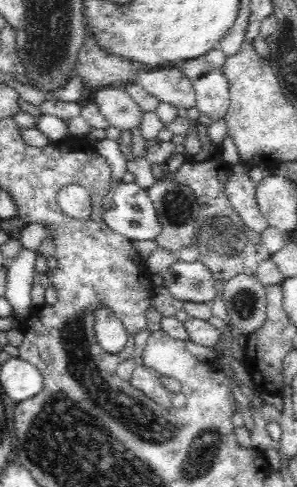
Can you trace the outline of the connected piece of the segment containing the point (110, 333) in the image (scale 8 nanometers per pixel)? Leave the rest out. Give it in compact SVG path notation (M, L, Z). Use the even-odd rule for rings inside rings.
M101 305L94 314L94 329L101 348L109 354L121 352L127 342L127 329L109 307Z

